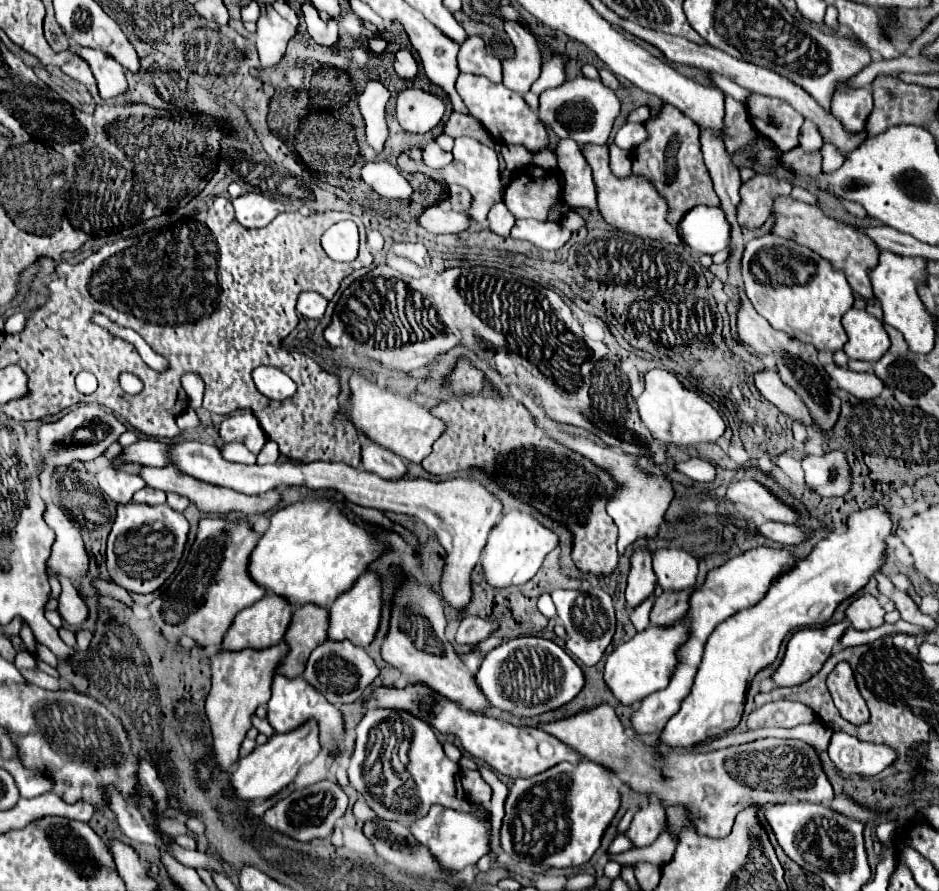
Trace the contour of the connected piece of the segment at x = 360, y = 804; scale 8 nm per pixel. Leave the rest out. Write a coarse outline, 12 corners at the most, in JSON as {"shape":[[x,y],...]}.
{"shape":[[359,799],[353,814],[365,822],[377,818],[364,800]]}

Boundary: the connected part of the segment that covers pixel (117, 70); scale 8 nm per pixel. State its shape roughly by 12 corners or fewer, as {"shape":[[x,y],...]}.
{"shape":[[81,48],[103,100],[127,92],[125,70],[101,50]]}

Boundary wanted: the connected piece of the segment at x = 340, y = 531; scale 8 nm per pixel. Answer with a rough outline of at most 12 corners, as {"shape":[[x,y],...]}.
{"shape":[[337,502],[271,516],[255,584],[329,608],[389,546]]}

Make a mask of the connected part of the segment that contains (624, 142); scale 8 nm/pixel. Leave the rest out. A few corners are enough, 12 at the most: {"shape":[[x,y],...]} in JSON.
{"shape":[[627,122],[615,136],[625,150],[647,140],[645,124]]}

